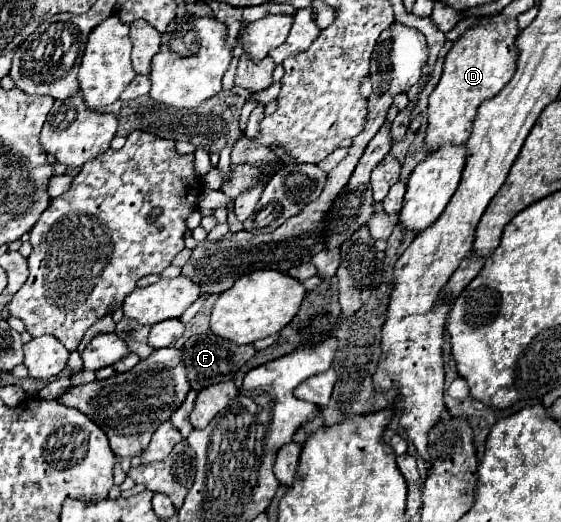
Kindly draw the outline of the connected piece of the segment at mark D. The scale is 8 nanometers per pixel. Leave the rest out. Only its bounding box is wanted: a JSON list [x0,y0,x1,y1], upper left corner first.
[423,16,519,152]

